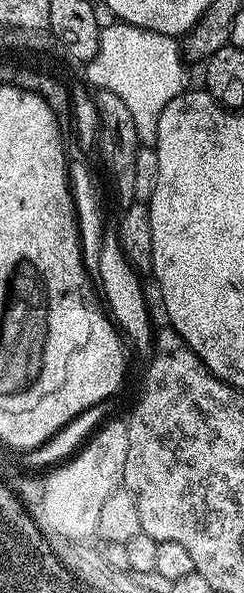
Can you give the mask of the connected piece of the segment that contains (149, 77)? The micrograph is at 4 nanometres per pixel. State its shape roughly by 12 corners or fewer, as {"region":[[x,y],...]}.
{"region":[[118,20],[85,66],[154,143],[188,89],[178,37]]}

